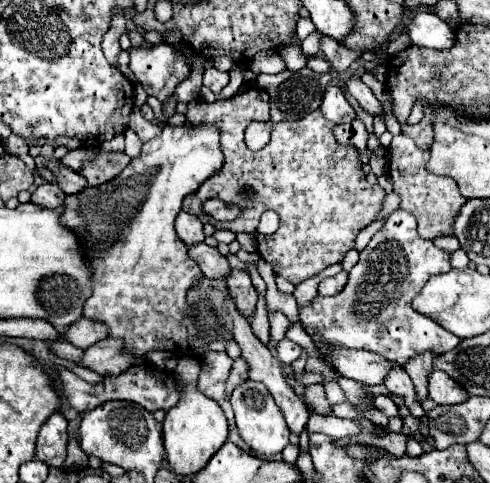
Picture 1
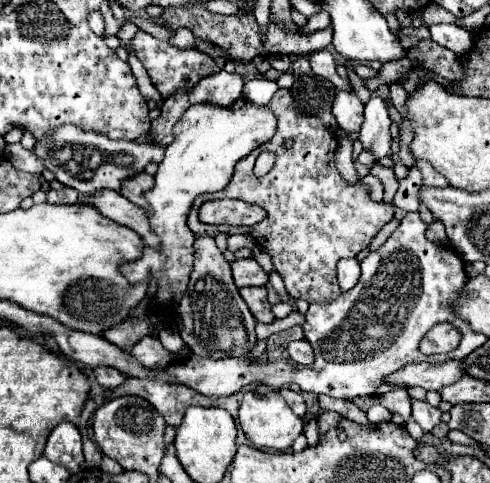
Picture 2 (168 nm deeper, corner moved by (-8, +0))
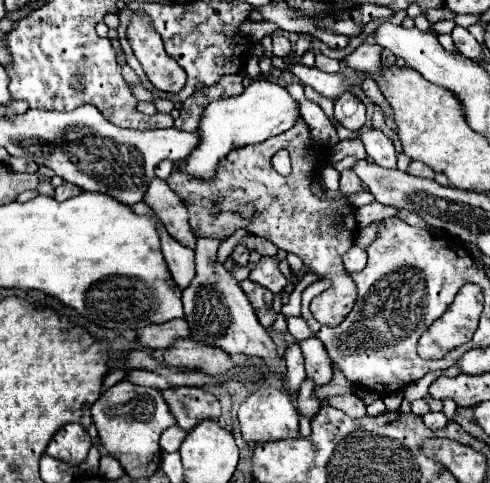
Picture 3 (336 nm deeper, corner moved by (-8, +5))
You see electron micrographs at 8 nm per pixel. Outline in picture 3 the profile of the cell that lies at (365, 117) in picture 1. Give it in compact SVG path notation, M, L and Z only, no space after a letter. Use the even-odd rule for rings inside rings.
M318 53L316 55L316 67L318 67L320 71L323 70L325 72L334 73L339 70L339 61Z

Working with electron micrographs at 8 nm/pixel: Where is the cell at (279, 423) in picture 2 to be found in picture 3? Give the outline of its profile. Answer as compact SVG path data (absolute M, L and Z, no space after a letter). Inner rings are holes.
M260 387L254 395L250 395L238 409L238 421L240 421L240 431L244 441L254 445L262 441L298 437L298 411L294 407L294 401L284 391L274 387Z

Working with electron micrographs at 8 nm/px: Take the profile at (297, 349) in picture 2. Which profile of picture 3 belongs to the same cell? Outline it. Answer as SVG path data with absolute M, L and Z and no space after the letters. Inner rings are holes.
M304 339L300 341L304 359L306 359L306 375L316 385L326 385L332 379L332 361L328 359L328 353L324 351L324 345L318 339Z

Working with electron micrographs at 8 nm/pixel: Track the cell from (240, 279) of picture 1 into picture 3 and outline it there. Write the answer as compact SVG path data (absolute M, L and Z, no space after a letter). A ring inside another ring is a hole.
M250 279L242 281L242 283L240 283L240 287L242 287L242 291L246 293L246 297L248 297L250 305L254 307L254 311L256 311L256 317L258 317L260 325L262 325L262 327L266 327L266 329L268 329L268 327L272 327L272 325L274 325L274 321L276 321L276 311L272 309L274 295L272 295L268 289L264 289L262 285L258 285L258 283L250 281Z

